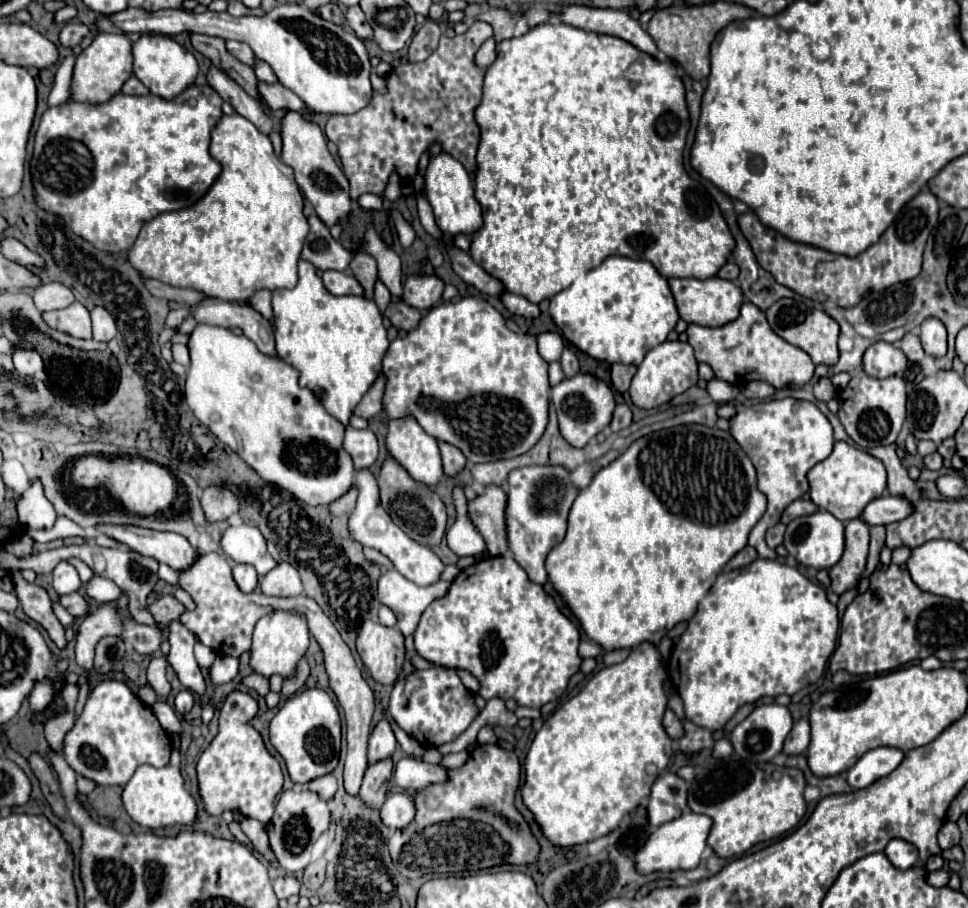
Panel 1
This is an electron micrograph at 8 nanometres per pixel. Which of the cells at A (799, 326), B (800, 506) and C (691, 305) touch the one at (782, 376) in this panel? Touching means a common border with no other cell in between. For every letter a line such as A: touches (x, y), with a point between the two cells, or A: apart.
A: touches (786, 340)
B: apart
C: touches (723, 324)

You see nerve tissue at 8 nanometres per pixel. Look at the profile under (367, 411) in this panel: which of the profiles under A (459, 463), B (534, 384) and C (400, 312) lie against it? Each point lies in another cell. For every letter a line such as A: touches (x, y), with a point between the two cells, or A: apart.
A: apart
B: touches (383, 392)
C: apart

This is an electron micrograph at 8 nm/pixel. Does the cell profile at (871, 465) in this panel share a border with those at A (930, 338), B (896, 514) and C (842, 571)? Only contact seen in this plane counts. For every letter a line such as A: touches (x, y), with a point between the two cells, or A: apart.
A: apart
B: touches (870, 502)
C: touches (852, 519)

